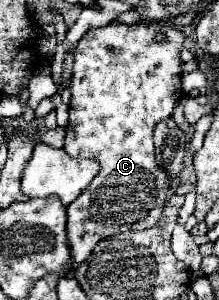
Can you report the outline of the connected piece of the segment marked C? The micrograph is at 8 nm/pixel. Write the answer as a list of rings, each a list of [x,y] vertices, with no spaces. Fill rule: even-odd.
[[[110,23],[106,27],[92,27],[84,33],[74,51],[74,71],[70,83],[70,119],[66,125],[66,153],[72,157],[96,159],[100,171],[96,179],[84,189],[76,201],[68,205],[68,243],[72,249],[74,267],[78,267],[94,249],[94,245],[110,235],[124,231],[142,231],[152,227],[166,205],[168,173],[156,163],[152,131],[154,125],[168,119],[182,97],[182,69],[180,49],[184,33],[166,23],[154,25],[124,25]],[[156,33],[168,37],[166,43],[154,41]]]

